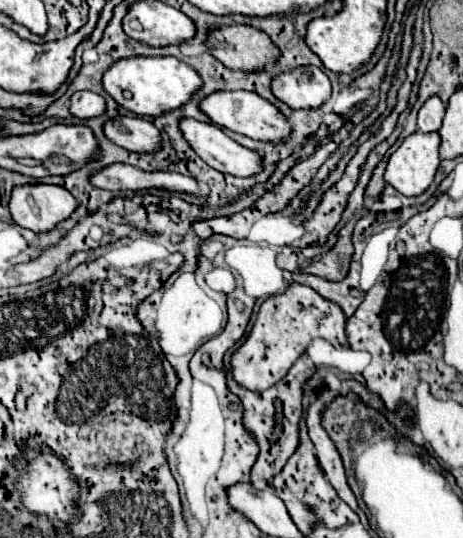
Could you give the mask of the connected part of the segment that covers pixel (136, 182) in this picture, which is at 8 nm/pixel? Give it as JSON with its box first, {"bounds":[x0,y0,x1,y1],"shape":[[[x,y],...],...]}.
{"bounds":[89,163,199,195],"shape":[[[111,163],[103,169],[99,169],[89,179],[99,189],[109,191],[141,191],[141,189],[169,189],[169,191],[187,191],[193,195],[199,195],[197,181],[191,177],[185,177],[181,173],[167,173],[167,171],[143,171],[127,163]]]}

